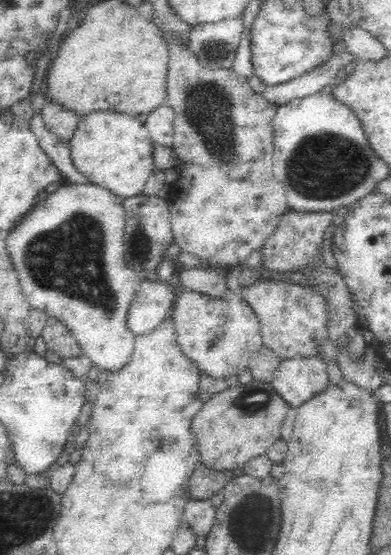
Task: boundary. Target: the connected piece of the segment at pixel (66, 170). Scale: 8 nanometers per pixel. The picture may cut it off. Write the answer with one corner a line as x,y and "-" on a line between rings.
36,113
29,120
32,132
38,136
38,143
49,156
60,177
65,184
81,185
88,184
88,178
76,169
74,161
71,157
69,144
60,141
53,133
50,133
42,121
41,114

